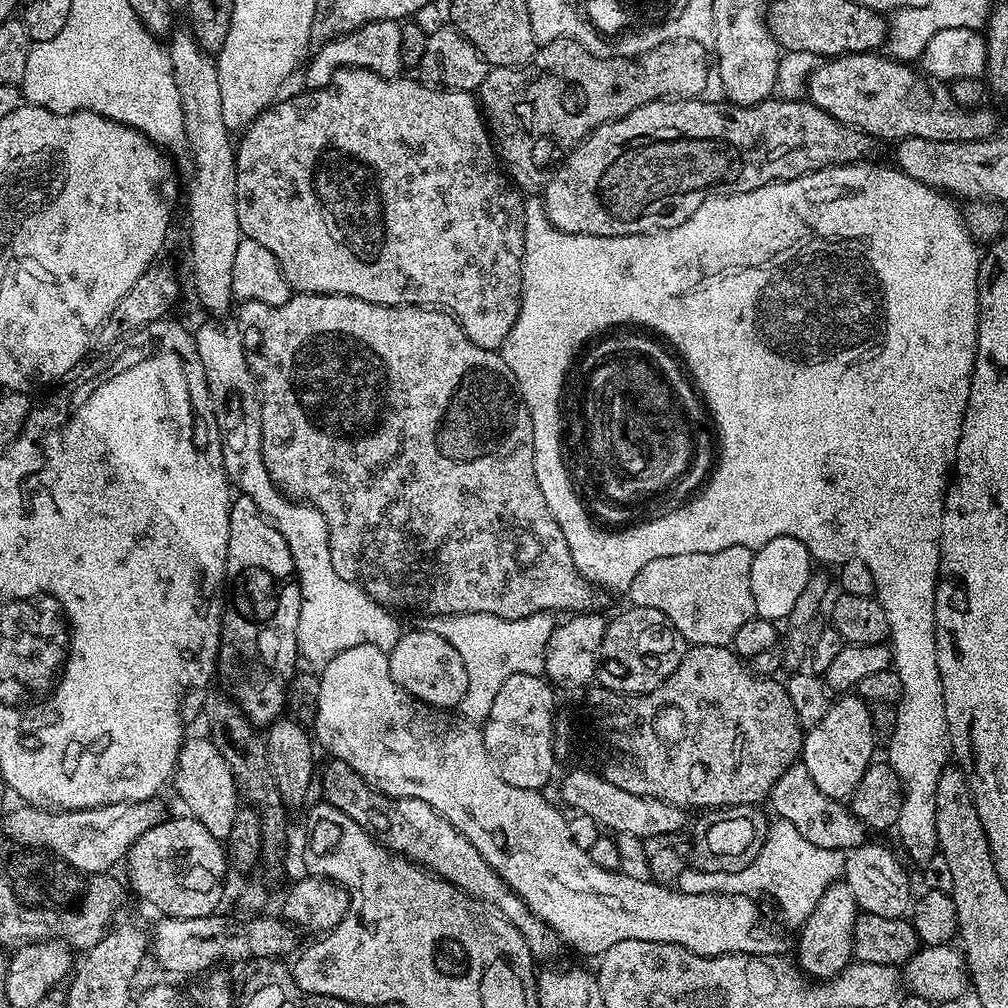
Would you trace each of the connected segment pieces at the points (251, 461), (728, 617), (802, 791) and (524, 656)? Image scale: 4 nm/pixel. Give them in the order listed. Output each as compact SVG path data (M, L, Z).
M235 323L204 324L194 332L196 349L202 358L208 379L208 393L212 399L212 413L220 431L220 445L224 459L224 473L231 487L243 495L254 498L258 510L267 516L276 529L286 538L294 558L296 578L300 581L300 613L296 647L299 655L312 664L323 666L342 650L350 646L378 646L390 653L398 646L402 627L393 613L376 600L372 600L354 582L338 578L334 562L330 562L328 527L326 518L313 504L301 502L283 492L272 481L262 458L262 410L260 387L248 368L244 353L244 338Z
M726 546L726 550L707 552L706 554L670 554L670 558L654 558L654 562L646 562L638 574L630 582L626 596L637 608L662 610L666 618L682 634L689 645L695 646L728 646L734 634L745 622L750 622L757 615L754 597L750 588L750 570L753 549L746 546Z
M802 762L791 764L782 774L782 778L774 782L770 797L771 804L773 808L771 811L773 813L776 811L775 815L779 819L790 822L796 828L797 833L814 846L828 847L830 850L851 850L865 843L866 825L864 821L859 820L852 813L851 807L844 800L835 800L822 794L822 790L818 790L814 778L810 778Z
M458 614L457 616L437 616L429 619L426 624L427 631L438 634L458 650L458 658L464 660L466 666L466 694L458 706L459 715L465 716L470 722L483 725L490 714L490 706L494 706L494 697L510 674L541 675L546 662L545 644L550 642L550 634L554 627L551 615L537 614L518 618L517 620L498 620L494 614Z

